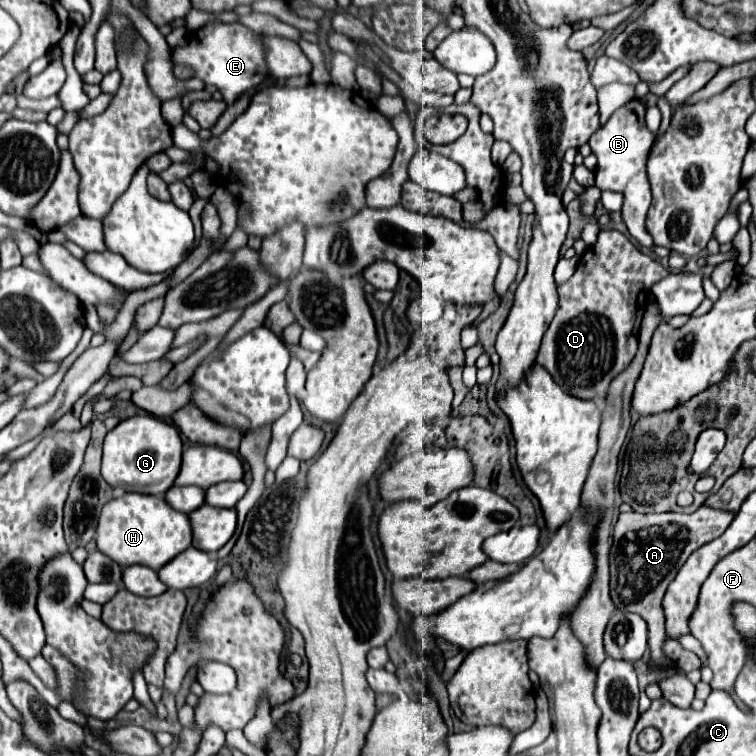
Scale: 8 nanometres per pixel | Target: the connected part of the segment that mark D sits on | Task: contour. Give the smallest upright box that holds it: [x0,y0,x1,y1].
[538,230,668,402]

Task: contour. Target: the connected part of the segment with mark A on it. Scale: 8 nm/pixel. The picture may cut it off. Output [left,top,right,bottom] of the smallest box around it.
[610,506,732,668]

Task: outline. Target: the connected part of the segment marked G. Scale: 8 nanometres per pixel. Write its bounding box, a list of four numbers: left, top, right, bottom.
[102,416,182,494]

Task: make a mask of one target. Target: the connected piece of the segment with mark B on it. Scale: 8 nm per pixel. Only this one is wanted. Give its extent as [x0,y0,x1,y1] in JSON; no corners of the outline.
[590,100,656,248]

